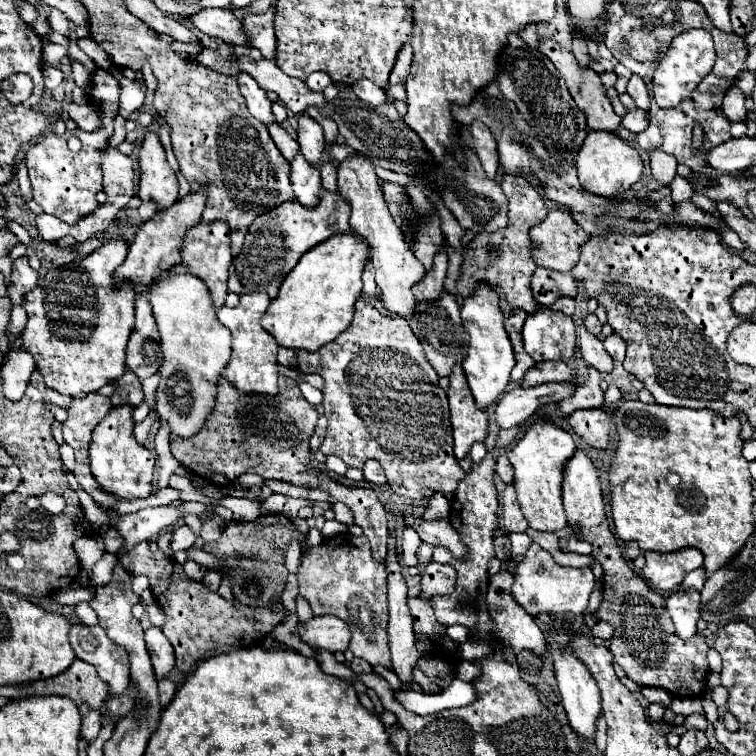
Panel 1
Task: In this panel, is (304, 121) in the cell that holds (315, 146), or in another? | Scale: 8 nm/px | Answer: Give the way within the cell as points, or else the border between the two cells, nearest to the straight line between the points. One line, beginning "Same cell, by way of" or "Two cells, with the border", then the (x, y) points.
Same cell, by way of (312, 135)

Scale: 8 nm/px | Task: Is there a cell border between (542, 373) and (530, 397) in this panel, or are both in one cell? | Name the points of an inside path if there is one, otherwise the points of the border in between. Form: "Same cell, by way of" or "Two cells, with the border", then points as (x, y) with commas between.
Two cells, with the border (519, 384), (523, 388), (530, 388), (533, 386), (548, 383), (568, 383)

